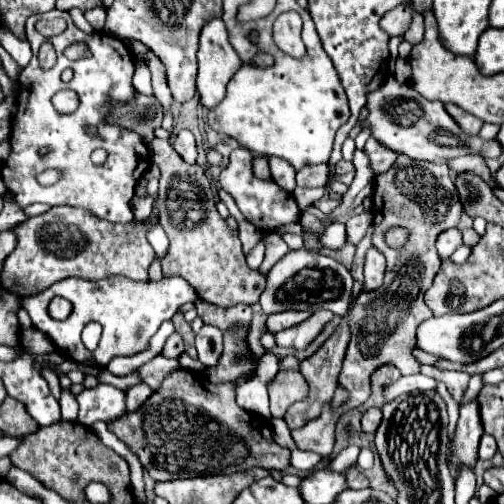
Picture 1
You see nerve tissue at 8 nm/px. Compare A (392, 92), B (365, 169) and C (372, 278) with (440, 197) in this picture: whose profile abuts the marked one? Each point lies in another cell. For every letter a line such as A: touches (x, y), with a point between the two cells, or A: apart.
A: touches (421, 160)
B: touches (374, 185)
C: touches (384, 271)

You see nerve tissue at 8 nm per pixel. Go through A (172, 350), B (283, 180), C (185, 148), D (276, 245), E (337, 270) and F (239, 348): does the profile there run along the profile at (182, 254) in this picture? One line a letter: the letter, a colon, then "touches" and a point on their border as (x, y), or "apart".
A: apart
B: apart
C: touches (181, 156)
D: touches (261, 273)
E: touches (263, 290)
F: touches (223, 307)

